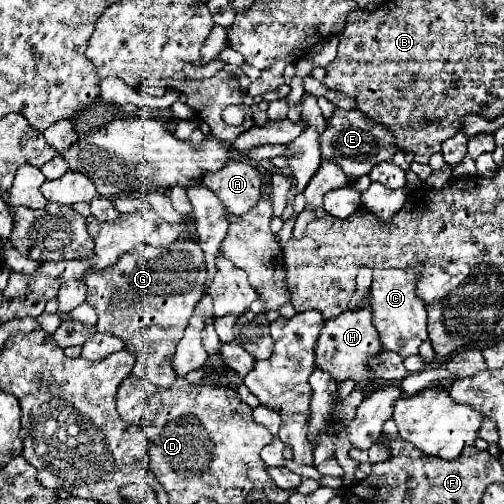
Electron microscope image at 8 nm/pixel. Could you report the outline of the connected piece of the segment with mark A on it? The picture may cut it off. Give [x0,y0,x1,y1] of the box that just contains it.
[203,159,263,215]

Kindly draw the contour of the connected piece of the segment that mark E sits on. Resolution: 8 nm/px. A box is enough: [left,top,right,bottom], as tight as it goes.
[319,107,397,181]

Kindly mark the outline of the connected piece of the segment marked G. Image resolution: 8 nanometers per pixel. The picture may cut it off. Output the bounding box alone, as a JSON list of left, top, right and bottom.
[83,239,209,387]

